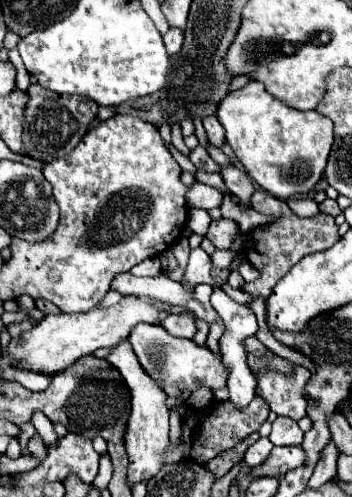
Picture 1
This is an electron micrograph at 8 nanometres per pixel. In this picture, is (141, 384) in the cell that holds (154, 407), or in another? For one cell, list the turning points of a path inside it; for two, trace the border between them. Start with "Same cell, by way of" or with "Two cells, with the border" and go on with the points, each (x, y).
Same cell, by way of (146, 396)

